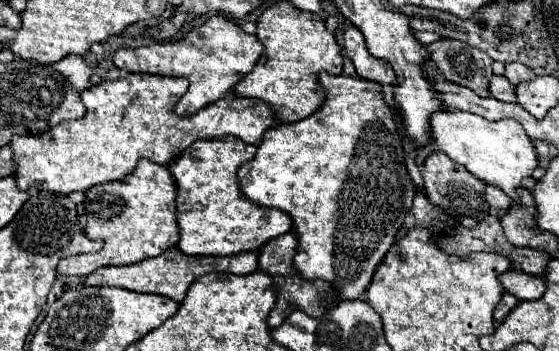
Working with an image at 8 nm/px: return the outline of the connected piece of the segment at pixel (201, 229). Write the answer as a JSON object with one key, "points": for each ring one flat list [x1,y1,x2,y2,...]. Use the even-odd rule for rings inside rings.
{"points":[[224,137,196,141,184,155,168,165,176,183,176,219,180,227,178,247,184,255,236,255,242,251,258,251,270,239,292,229,286,213,258,207,240,193,236,171,244,161,250,161,254,153,256,145]]}

